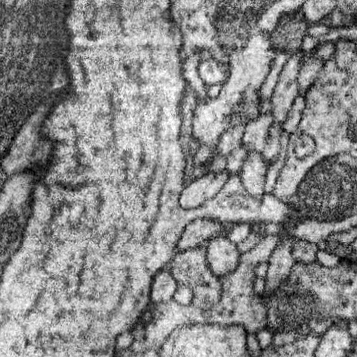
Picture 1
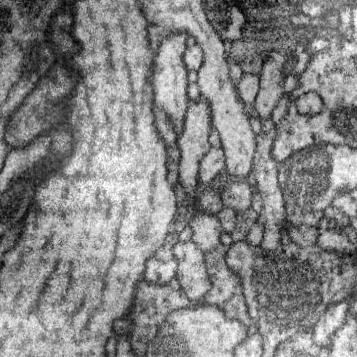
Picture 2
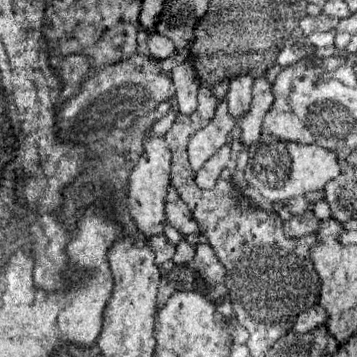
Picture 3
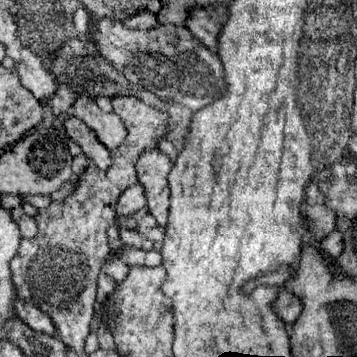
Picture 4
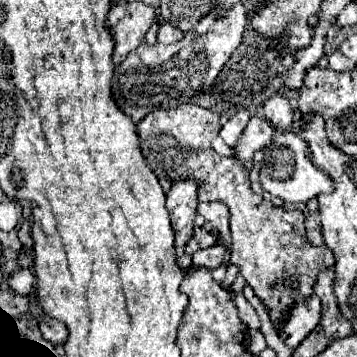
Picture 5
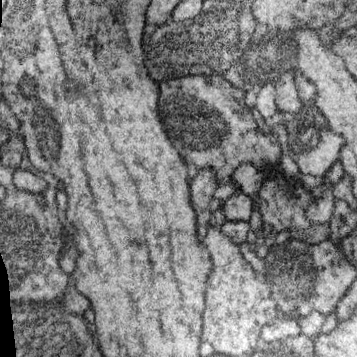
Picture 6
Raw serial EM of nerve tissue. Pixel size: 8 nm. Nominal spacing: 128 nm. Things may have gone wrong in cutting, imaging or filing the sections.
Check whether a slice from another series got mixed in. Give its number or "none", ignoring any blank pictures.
none

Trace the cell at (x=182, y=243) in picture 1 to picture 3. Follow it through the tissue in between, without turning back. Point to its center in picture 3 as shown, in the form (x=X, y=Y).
(x=206, y=178)

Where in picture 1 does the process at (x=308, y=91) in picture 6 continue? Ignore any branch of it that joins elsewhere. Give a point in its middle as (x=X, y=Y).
(x=287, y=90)

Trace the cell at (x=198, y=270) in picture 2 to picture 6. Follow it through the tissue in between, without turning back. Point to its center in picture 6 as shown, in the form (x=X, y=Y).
(x=236, y=231)

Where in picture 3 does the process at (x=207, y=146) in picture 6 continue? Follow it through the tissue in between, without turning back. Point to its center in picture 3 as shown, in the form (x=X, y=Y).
(x=269, y=288)

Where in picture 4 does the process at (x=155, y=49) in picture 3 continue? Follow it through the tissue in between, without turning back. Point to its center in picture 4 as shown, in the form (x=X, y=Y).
(x=145, y=19)

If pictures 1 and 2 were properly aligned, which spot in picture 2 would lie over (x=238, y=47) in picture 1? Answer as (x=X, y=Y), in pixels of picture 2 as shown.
(x=221, y=37)

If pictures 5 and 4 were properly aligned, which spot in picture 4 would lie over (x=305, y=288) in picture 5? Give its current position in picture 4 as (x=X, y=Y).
(x=39, y=282)

